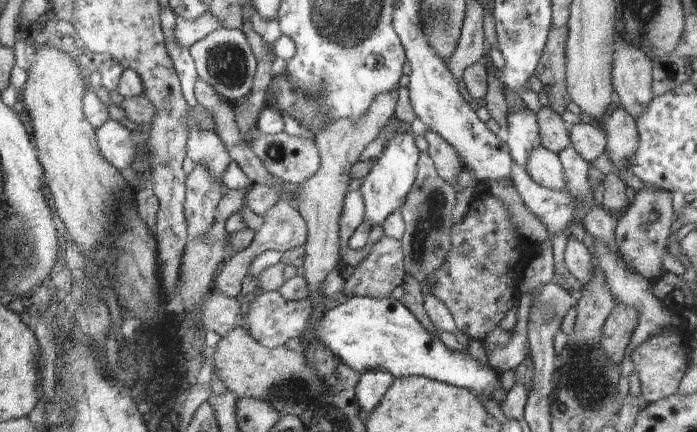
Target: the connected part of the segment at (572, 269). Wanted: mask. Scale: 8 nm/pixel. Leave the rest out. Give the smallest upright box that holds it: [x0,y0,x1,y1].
[563,237,595,287]

